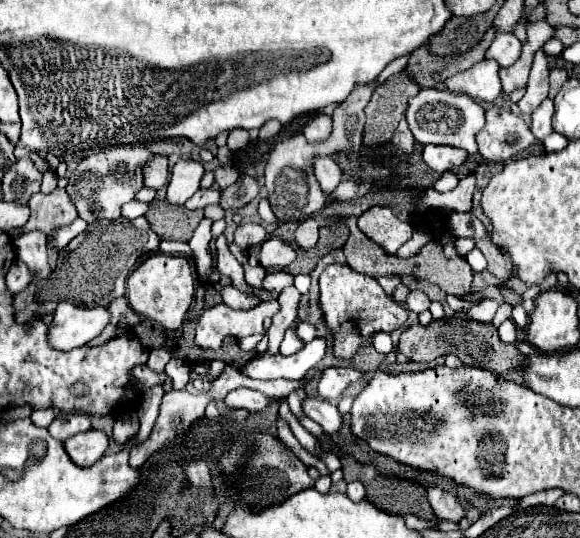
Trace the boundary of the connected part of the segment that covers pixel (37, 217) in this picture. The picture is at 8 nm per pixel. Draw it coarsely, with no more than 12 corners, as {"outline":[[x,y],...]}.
{"outline":[[64,189],[36,193],[16,237],[70,225],[78,213]]}

